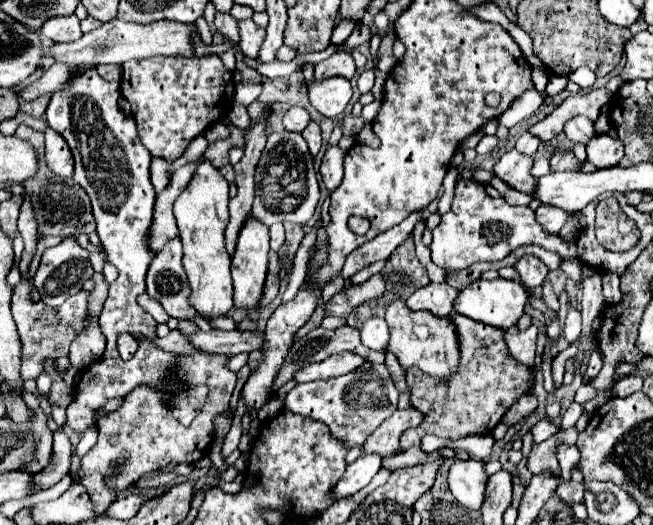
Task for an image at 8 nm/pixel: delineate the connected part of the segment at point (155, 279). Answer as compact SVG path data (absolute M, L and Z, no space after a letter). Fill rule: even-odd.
M179 240L169 242L153 258L147 276L147 294L159 300L167 314L177 320L203 318L189 302L191 288L183 268L183 252Z

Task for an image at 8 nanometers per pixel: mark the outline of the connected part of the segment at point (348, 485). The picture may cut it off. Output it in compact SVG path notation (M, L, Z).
M363 454L359 456L353 464L347 466L347 472L343 476L343 480L337 482L337 496L351 496L355 492L359 492L361 488L365 488L373 476L379 472L381 468L381 456L379 454Z

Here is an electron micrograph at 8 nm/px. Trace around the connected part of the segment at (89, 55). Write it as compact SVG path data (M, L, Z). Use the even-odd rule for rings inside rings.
M111 20L99 26L97 30L91 30L81 36L81 40L69 42L69 44L53 44L51 54L55 60L65 64L123 64L125 60L145 60L153 56L187 56L195 58L195 46L193 46L193 34L197 34L195 24L179 24L173 20L159 20L155 24L143 26L143 24L129 24L121 20ZM97 46L101 46L101 54L97 54Z

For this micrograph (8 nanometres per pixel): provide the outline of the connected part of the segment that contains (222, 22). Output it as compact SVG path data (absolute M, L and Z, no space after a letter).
M217 12L217 14L215 14L215 26L217 26L217 30L219 30L225 38L229 38L229 40L233 40L233 42L239 42L239 40L237 40L237 22L235 22L235 18L233 18L231 14L227 14L227 12Z

